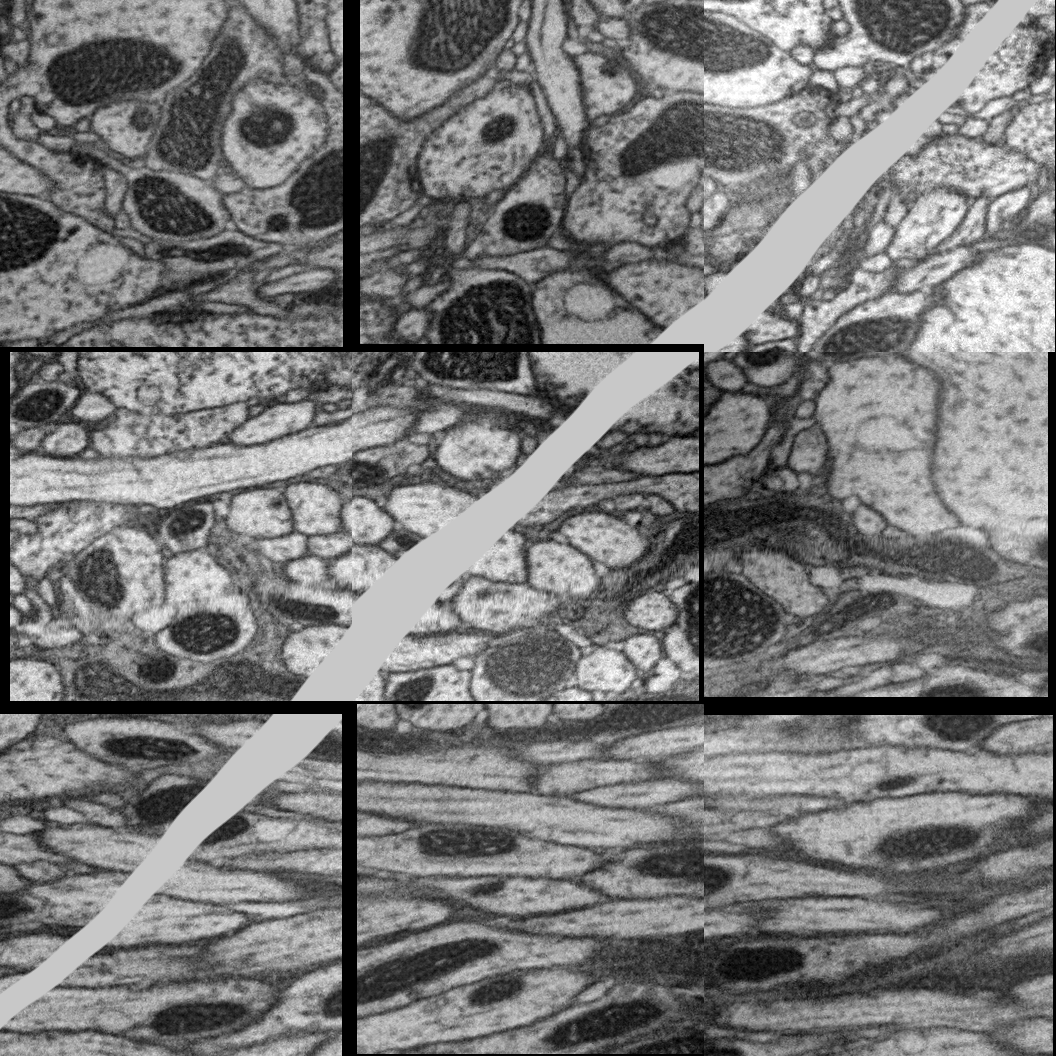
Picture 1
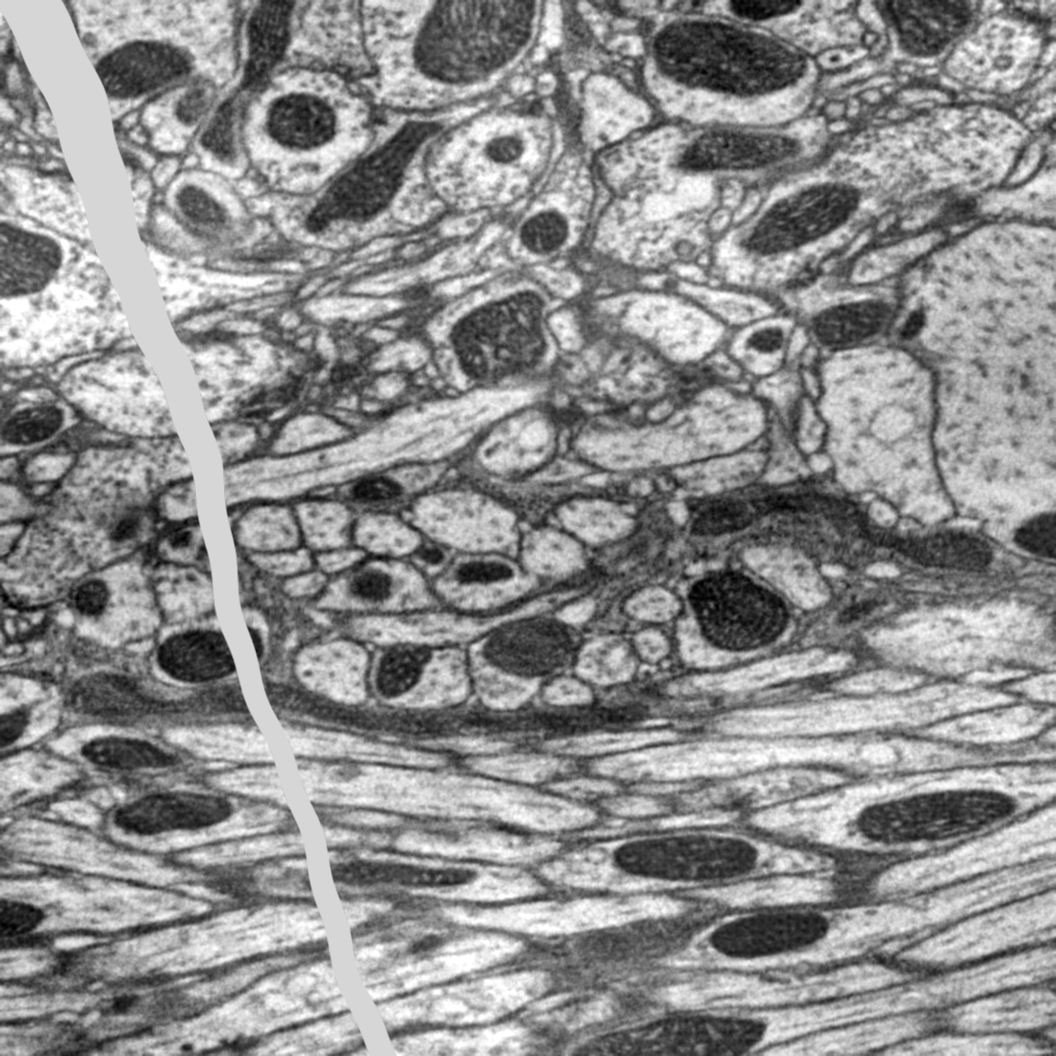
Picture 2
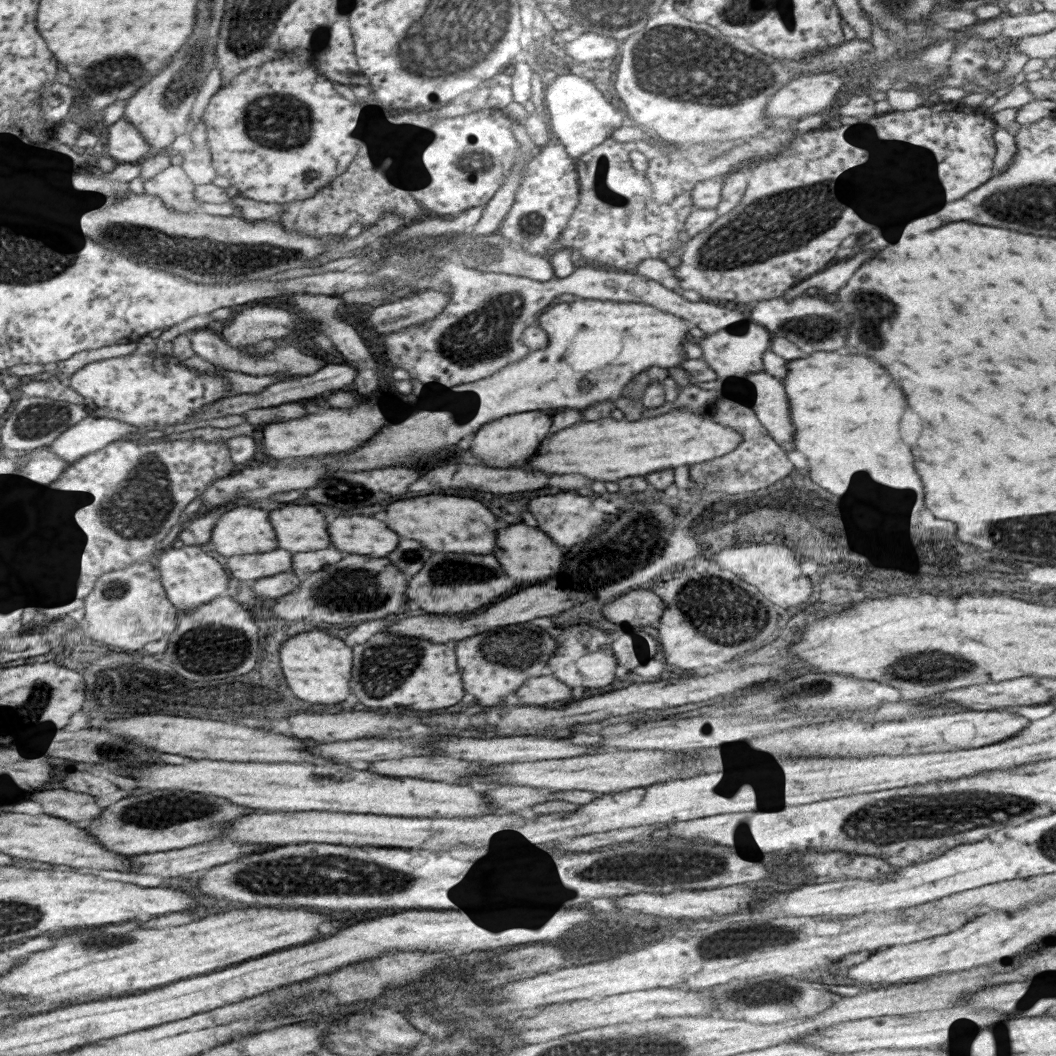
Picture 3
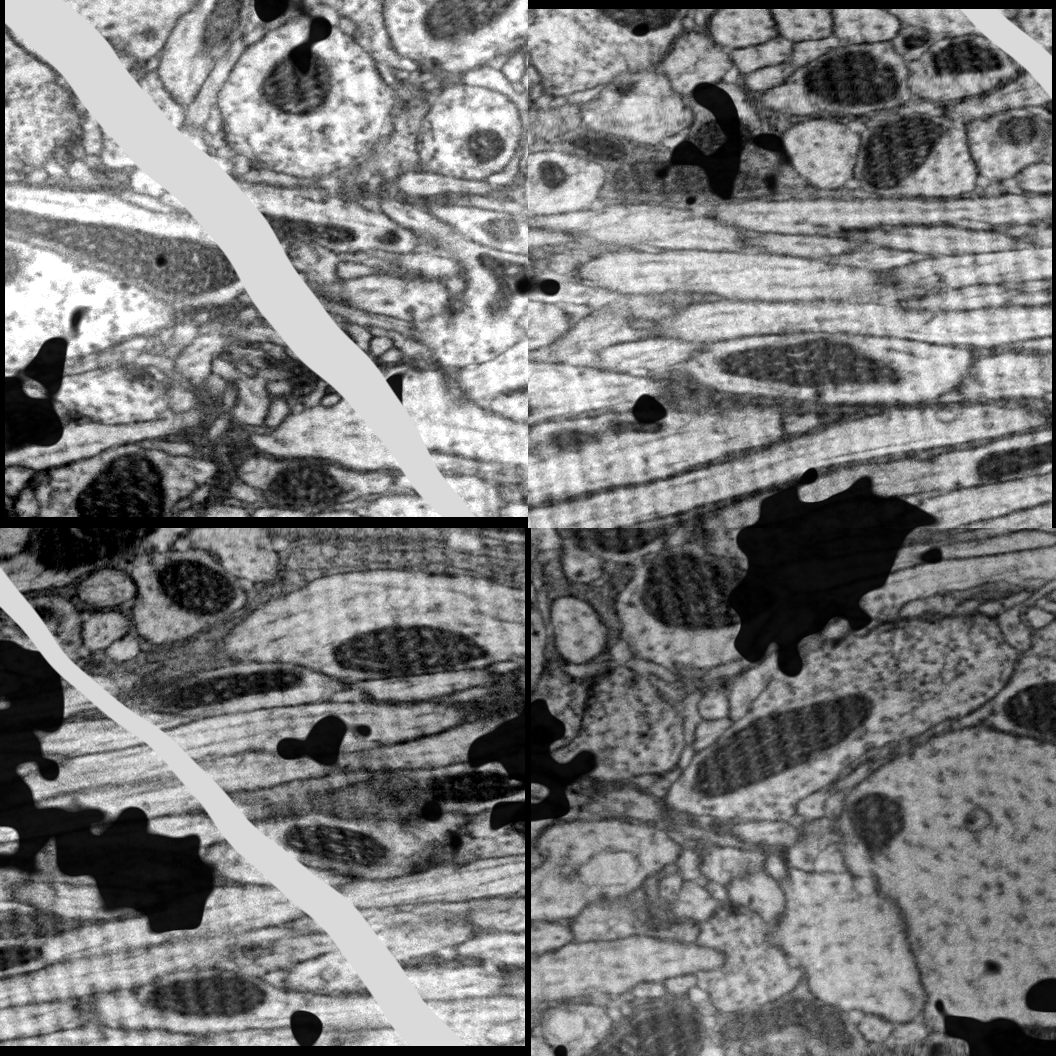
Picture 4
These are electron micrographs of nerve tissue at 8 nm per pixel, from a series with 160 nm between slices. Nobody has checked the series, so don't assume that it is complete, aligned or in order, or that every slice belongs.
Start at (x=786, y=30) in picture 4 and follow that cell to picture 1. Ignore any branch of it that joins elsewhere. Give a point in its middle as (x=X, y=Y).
(x=315, y=508)

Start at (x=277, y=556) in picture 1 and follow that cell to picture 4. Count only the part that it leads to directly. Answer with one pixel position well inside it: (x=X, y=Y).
(x=777, y=50)

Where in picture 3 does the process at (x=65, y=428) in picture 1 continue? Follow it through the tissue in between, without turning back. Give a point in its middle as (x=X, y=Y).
(x=38, y=473)

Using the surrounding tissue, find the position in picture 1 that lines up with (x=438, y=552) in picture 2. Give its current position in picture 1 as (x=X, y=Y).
(x=403, y=534)

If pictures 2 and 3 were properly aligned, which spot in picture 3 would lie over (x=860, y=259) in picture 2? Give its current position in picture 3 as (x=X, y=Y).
(x=841, y=266)

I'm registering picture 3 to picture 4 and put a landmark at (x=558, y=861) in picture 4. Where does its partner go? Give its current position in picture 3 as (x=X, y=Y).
(x=543, y=345)

